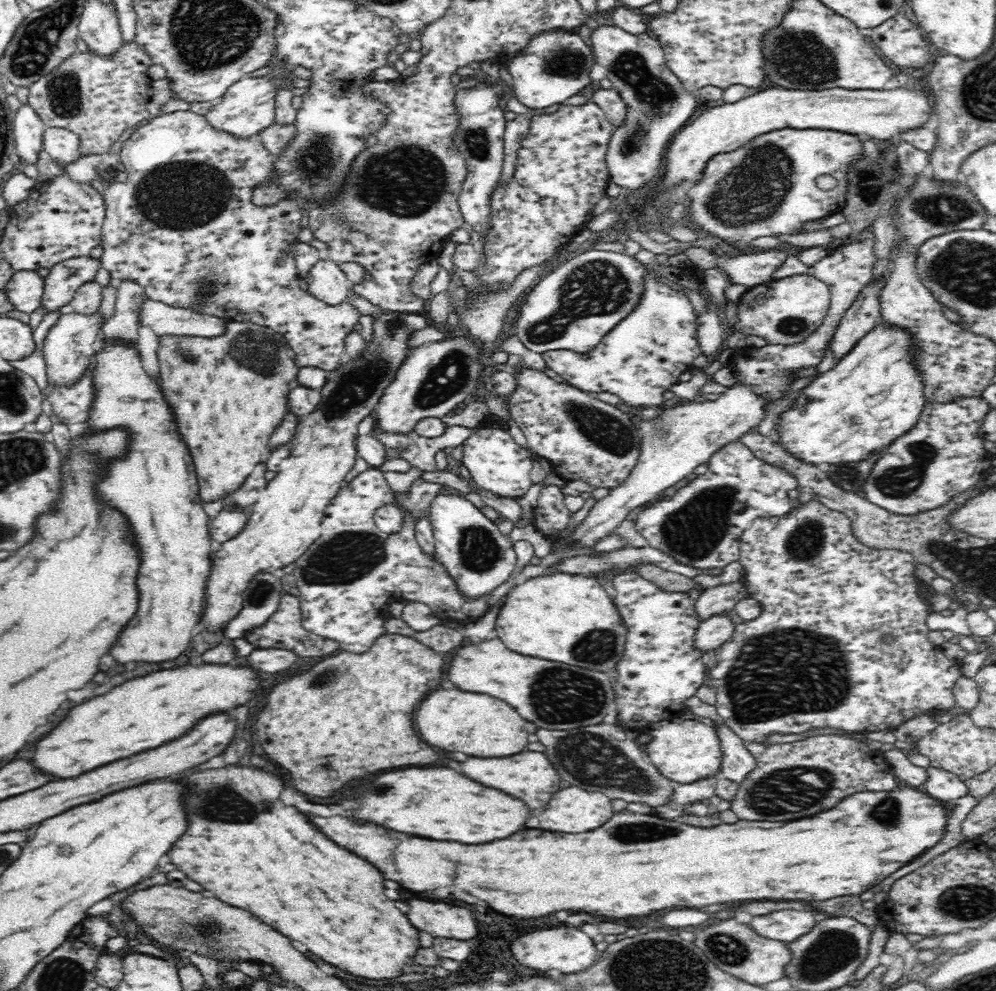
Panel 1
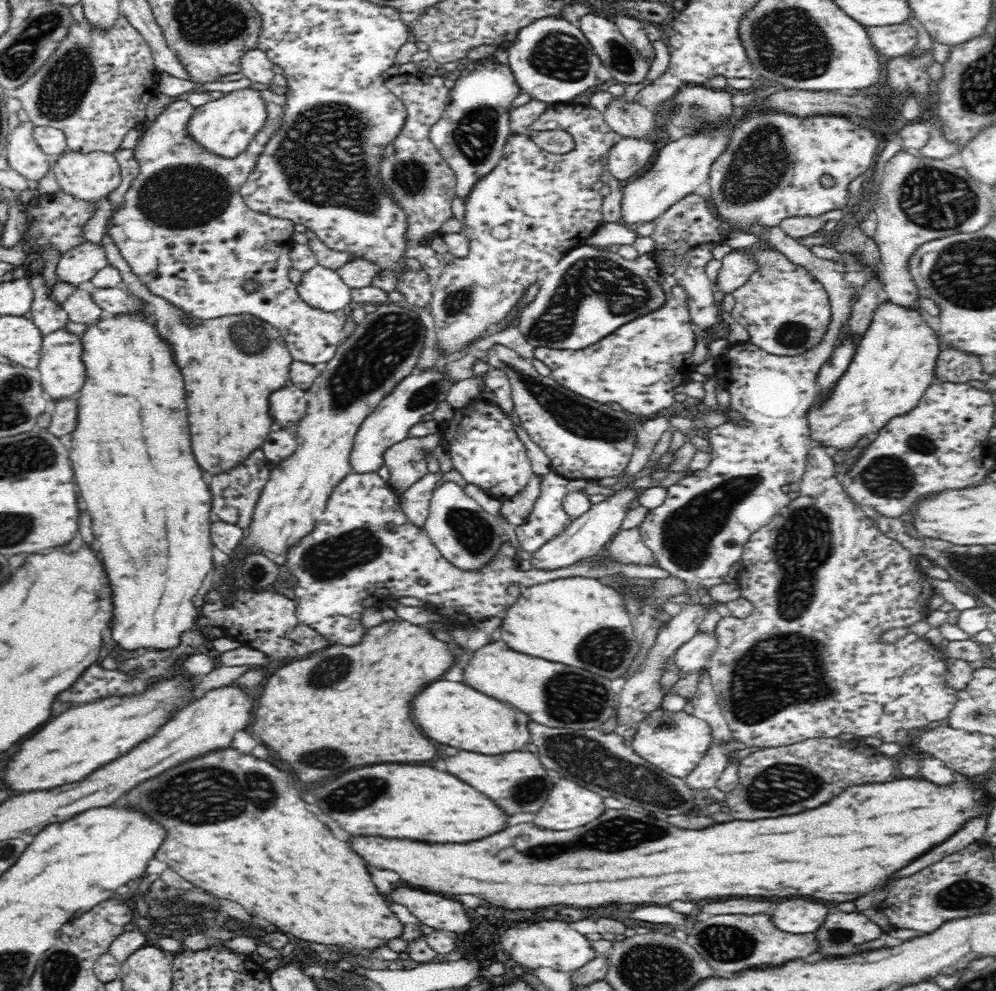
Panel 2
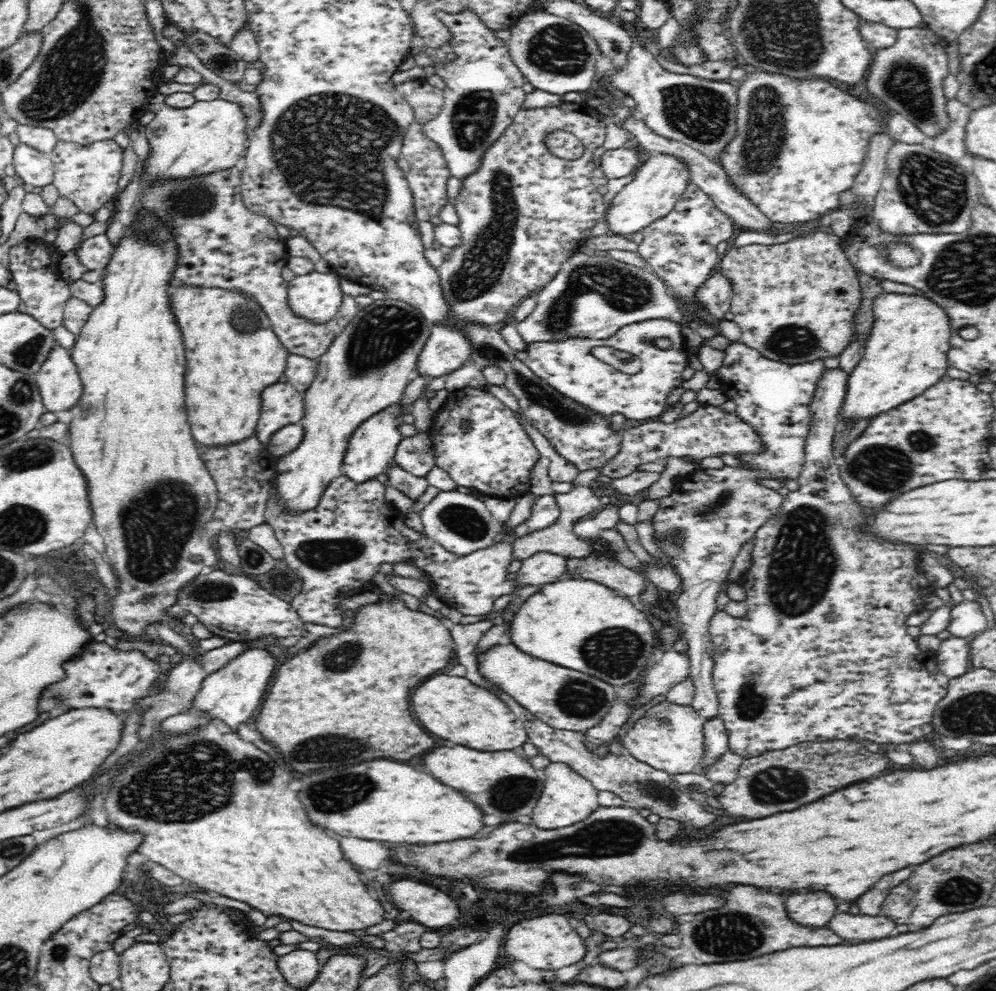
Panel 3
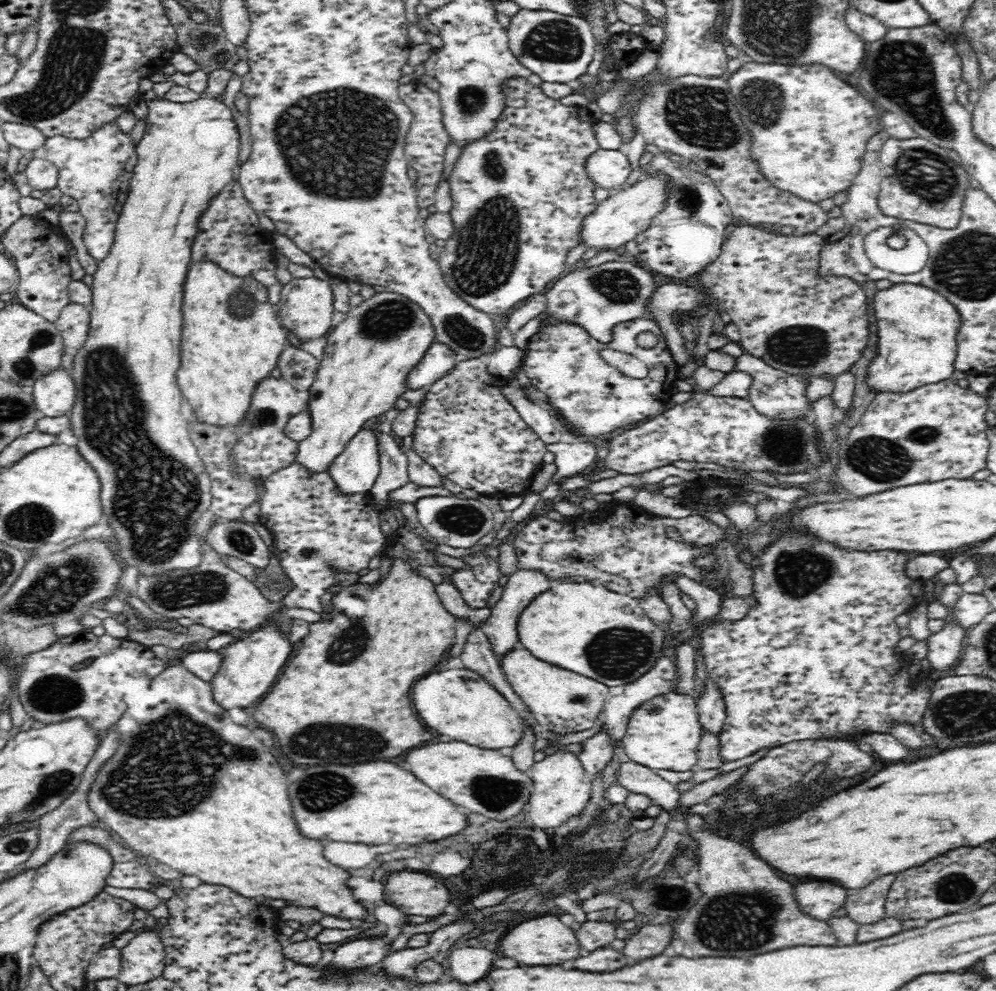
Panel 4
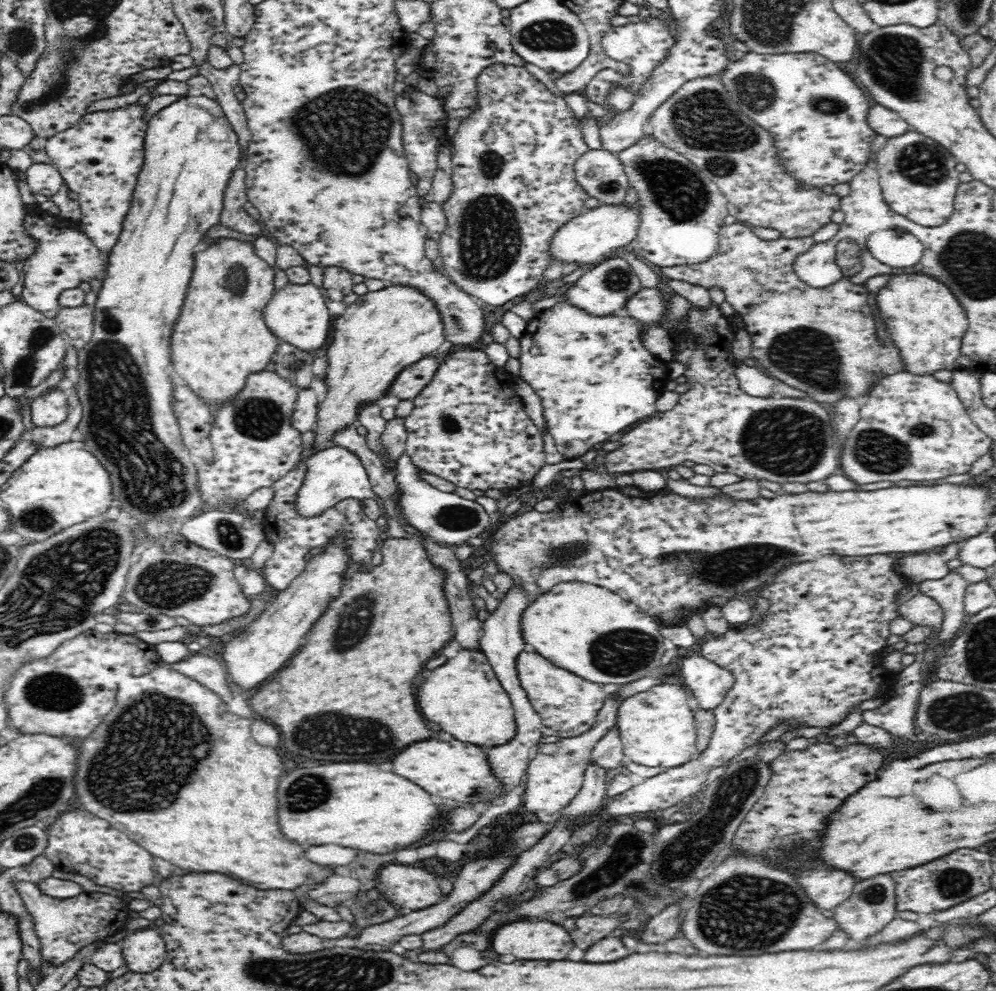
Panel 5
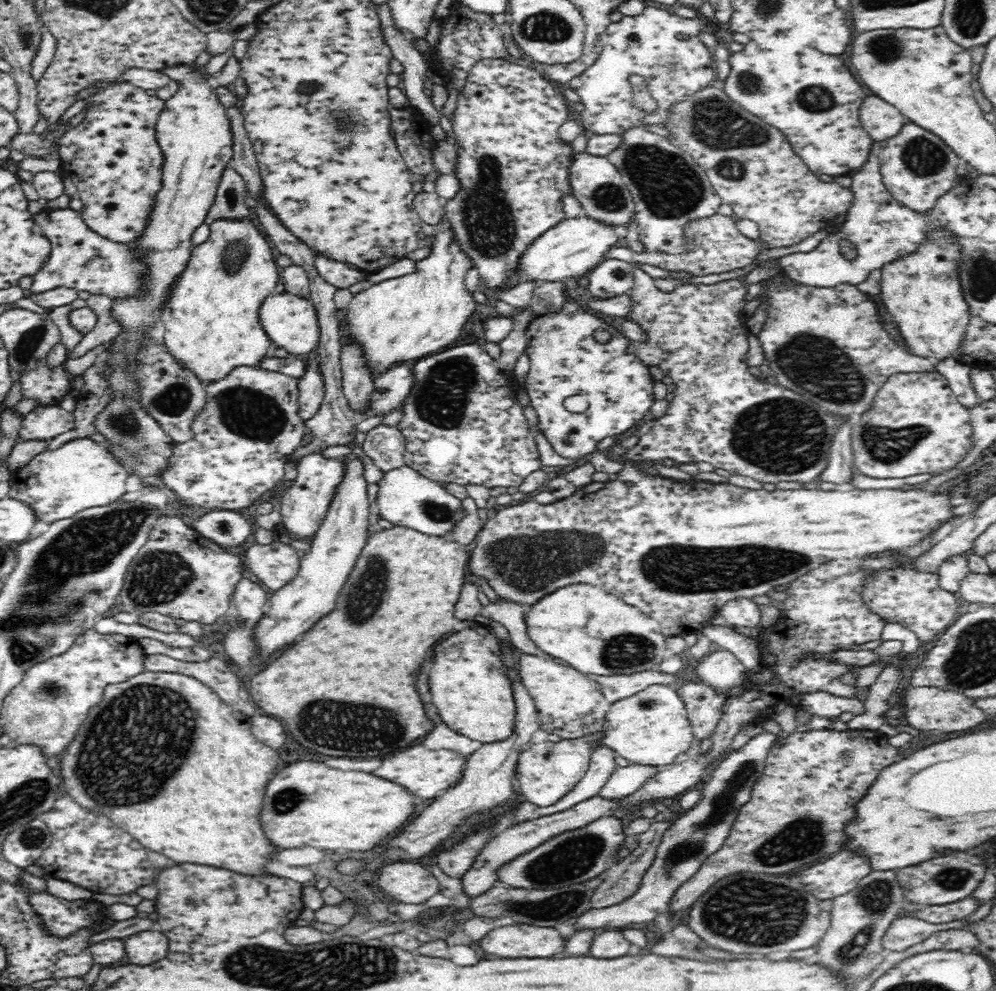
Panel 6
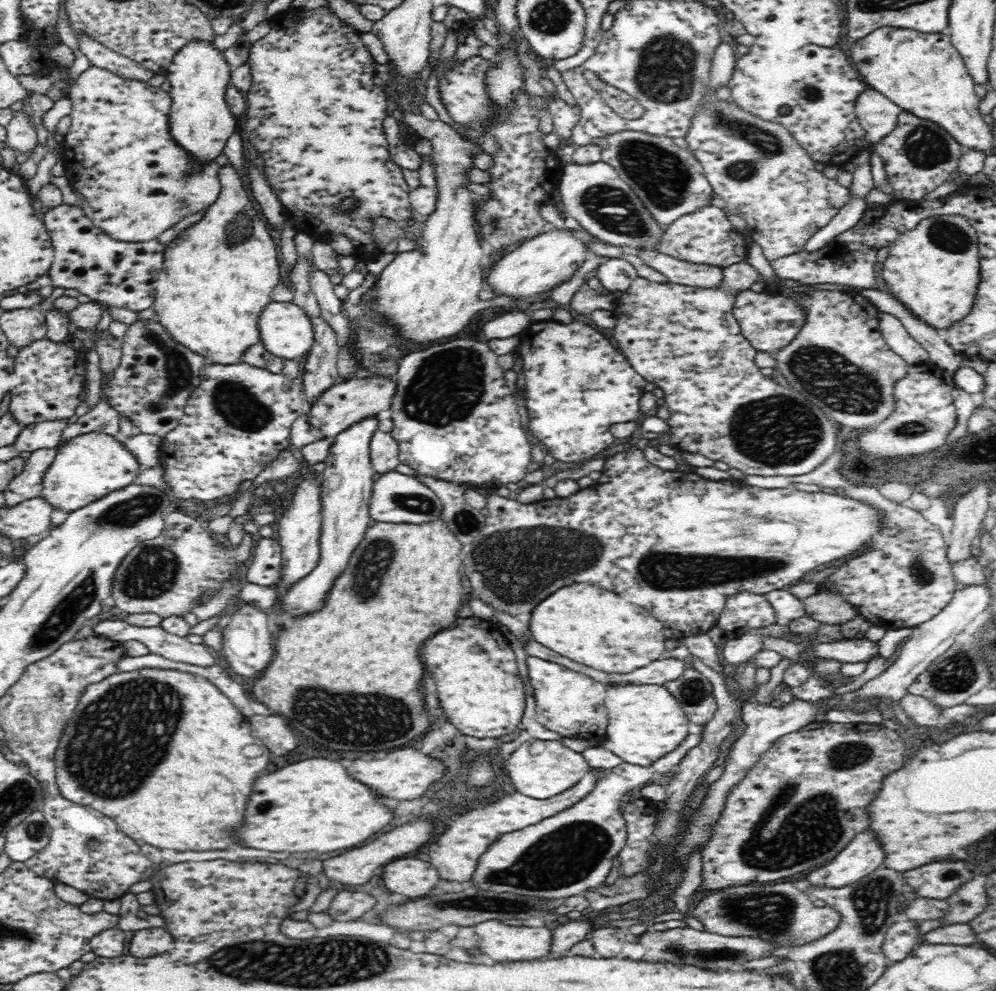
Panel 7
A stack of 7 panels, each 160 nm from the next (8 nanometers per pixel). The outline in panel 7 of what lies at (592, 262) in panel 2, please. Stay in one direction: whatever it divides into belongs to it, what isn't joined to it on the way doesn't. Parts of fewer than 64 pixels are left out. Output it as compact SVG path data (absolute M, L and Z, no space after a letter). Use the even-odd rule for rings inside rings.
M621 258L603 260L596 270L596 277L604 288L616 292L626 291L638 277L636 264Z

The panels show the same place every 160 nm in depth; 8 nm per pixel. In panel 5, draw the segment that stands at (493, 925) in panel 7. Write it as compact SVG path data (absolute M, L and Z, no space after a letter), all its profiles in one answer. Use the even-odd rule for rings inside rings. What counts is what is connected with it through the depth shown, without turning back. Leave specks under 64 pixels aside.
M514 922L496 930L492 938L492 948L496 954L512 954L518 960L564 960L568 952L574 948L568 932L552 922Z

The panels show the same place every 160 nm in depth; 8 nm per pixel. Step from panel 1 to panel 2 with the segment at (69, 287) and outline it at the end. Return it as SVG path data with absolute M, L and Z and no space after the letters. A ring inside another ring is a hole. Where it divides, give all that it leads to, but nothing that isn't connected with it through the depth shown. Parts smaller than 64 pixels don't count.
M86 242L64 252L58 262L57 279L62 283L83 286L108 264L102 243Z

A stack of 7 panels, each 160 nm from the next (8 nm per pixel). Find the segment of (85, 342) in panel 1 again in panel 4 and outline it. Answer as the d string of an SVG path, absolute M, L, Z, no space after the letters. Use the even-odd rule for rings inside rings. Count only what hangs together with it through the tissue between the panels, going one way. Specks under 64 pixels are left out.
M58 367L54 369L49 375L44 375L39 378L36 384L32 387L32 398L36 409L42 412L42 416L56 418L57 416L64 416L72 410L75 403L75 385L70 376L70 372Z

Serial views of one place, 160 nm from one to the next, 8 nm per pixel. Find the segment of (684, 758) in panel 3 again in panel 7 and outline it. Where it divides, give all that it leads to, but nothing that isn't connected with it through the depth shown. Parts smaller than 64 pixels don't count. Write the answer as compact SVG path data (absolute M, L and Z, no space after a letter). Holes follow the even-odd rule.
M608 682L605 685L605 707L609 716L608 739L603 747L622 761L650 768L654 762L675 750L687 738L689 718L680 703L660 684Z

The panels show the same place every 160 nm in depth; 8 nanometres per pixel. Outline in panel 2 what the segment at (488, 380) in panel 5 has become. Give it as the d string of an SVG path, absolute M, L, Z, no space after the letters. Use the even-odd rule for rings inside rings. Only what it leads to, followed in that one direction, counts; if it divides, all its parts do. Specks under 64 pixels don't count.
M480 396L470 400L467 406L454 409L452 418L444 420L437 428L442 449L450 455L454 470L457 470L467 484L476 484L494 497L507 499L522 492L530 477L533 475L530 459L526 452L526 445L519 437L511 417L501 407Z

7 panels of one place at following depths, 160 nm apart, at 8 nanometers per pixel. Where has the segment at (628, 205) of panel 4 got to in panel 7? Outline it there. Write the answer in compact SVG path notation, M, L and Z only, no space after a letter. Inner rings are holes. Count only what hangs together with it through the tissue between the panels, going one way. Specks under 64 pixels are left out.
M548 227L546 232L526 239L519 248L506 253L490 269L486 288L496 296L508 296L519 301L534 298L536 294L552 291L566 282L586 260L586 246L570 229Z

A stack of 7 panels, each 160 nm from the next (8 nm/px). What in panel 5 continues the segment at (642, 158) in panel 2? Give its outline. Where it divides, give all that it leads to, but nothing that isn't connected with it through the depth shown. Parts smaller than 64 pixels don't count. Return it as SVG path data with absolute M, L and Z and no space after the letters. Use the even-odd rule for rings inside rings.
M589 148L588 152L582 154L574 164L574 176L588 196L596 198L601 205L622 205L629 189L628 177L624 172L622 161L618 159L616 153L604 149L592 150Z

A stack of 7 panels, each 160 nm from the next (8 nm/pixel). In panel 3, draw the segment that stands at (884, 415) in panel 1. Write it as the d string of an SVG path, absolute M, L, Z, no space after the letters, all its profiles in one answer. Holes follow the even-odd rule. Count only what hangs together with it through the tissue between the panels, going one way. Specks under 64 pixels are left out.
M884 292L873 300L874 325L864 344L861 361L853 368L847 381L846 398L841 408L841 418L852 422L856 418L874 418L890 408L923 394L944 378L949 364L951 326L950 317L924 294L896 294Z

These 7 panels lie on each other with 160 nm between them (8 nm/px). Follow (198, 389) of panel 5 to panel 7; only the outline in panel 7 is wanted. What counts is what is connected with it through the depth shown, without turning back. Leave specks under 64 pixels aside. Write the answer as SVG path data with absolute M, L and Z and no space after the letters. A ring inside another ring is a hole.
M231 162L219 166L218 181L218 198L202 210L204 216L186 226L165 246L165 262L158 278L152 308L158 315L160 325L164 326L174 340L208 358L209 362L234 364L240 361L246 348L261 342L259 319L271 301L274 288L280 285L280 262L267 221L260 218L242 175Z

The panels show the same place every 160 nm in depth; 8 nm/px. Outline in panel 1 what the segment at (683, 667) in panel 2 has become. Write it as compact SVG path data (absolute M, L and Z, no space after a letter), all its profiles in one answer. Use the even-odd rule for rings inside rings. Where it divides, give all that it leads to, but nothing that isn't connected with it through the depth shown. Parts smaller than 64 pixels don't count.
M726 613L714 615L699 623L694 632L694 644L692 644L694 649L702 654L716 650L732 636L734 624Z

